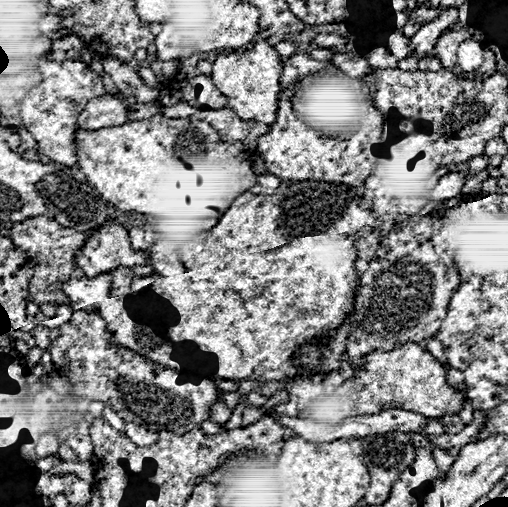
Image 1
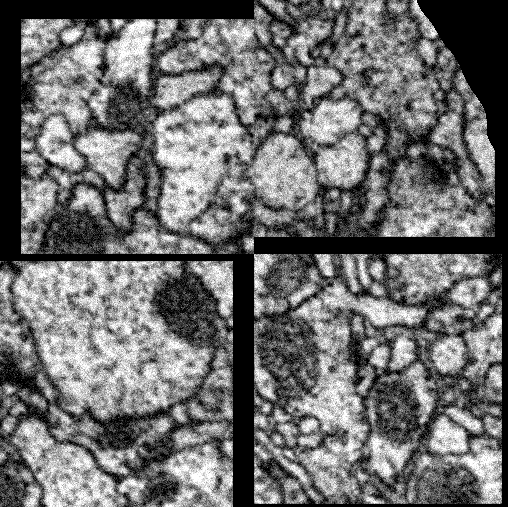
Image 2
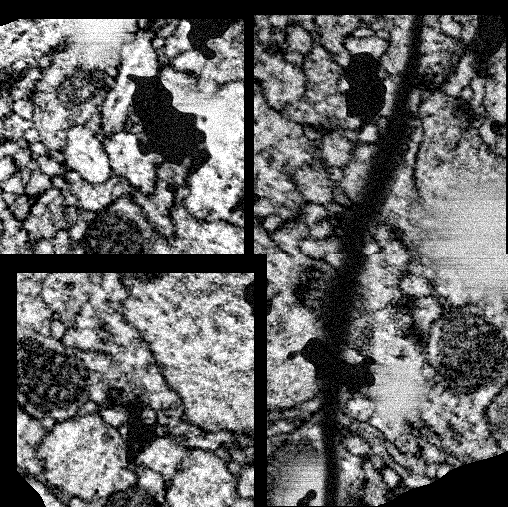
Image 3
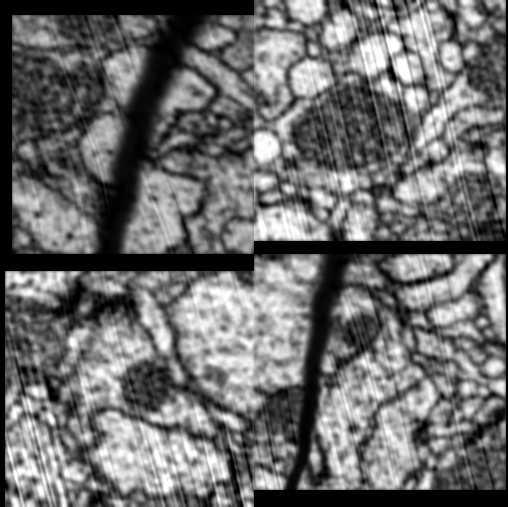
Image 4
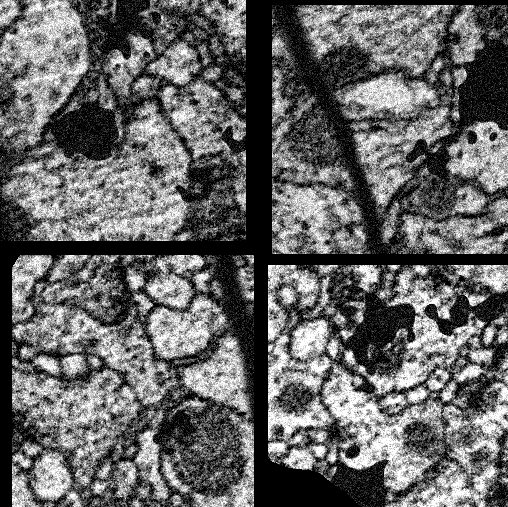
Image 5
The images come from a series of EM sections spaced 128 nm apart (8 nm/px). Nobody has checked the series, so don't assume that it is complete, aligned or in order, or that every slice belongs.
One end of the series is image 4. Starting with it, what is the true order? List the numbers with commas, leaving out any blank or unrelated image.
4, 3, 2, 1, 5

